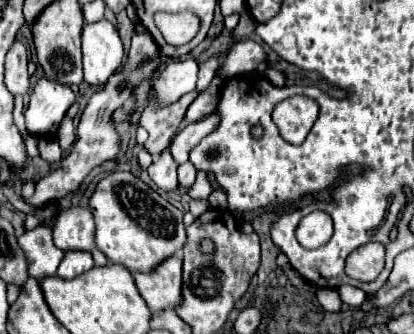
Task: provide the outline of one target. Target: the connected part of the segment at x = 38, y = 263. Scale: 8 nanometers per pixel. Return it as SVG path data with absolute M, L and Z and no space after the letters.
M47 226L25 230L17 242L27 258L27 272L31 278L53 276L57 272L57 266L63 260L63 250L53 244Z

